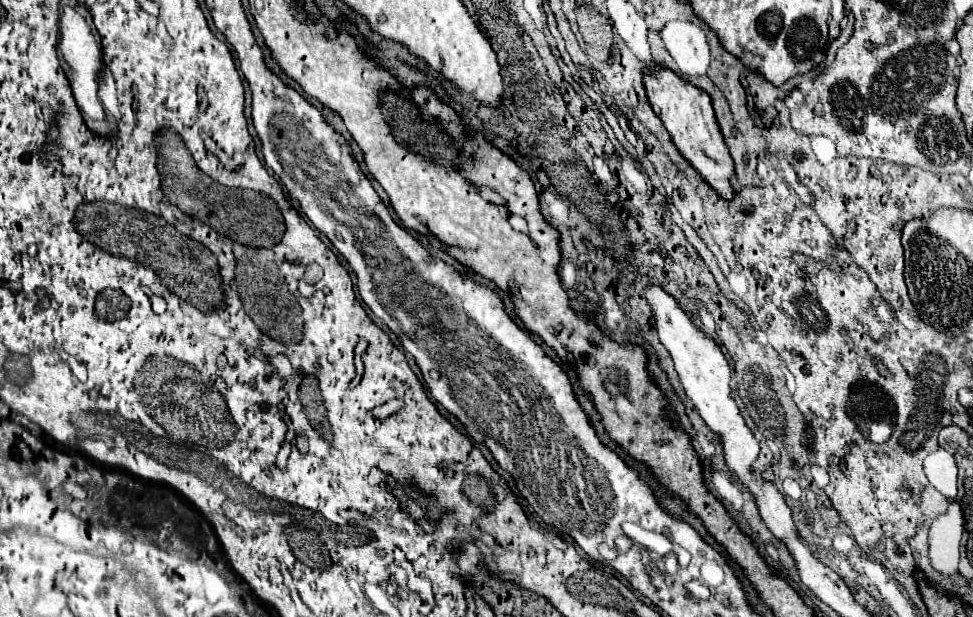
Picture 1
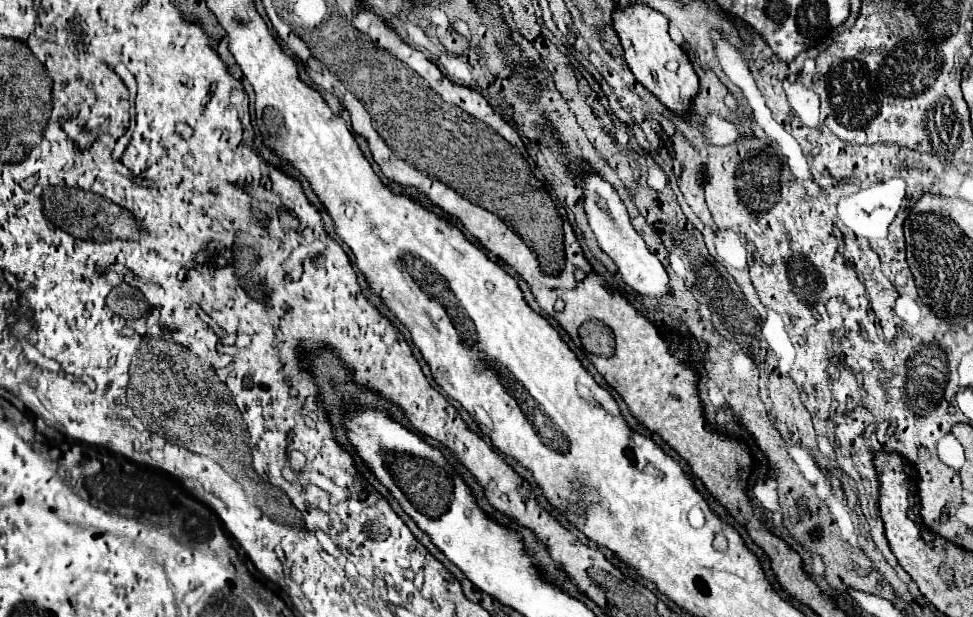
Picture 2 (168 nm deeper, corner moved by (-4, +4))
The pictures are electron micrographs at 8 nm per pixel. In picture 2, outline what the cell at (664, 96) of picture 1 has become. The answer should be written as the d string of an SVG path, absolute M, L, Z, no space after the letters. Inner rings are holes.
M631 4L629 8L615 10L613 26L621 38L625 60L637 82L645 90L649 90L669 112L677 116L687 116L691 112L691 102L699 94L701 86L687 54L669 36L667 18L647 6Z

